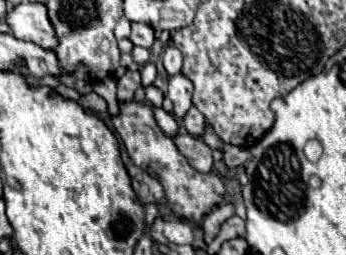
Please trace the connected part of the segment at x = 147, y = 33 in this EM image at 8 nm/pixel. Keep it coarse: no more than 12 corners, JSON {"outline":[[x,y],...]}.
{"outline":[[143,23],[131,25],[133,45],[151,49],[153,29]]}

